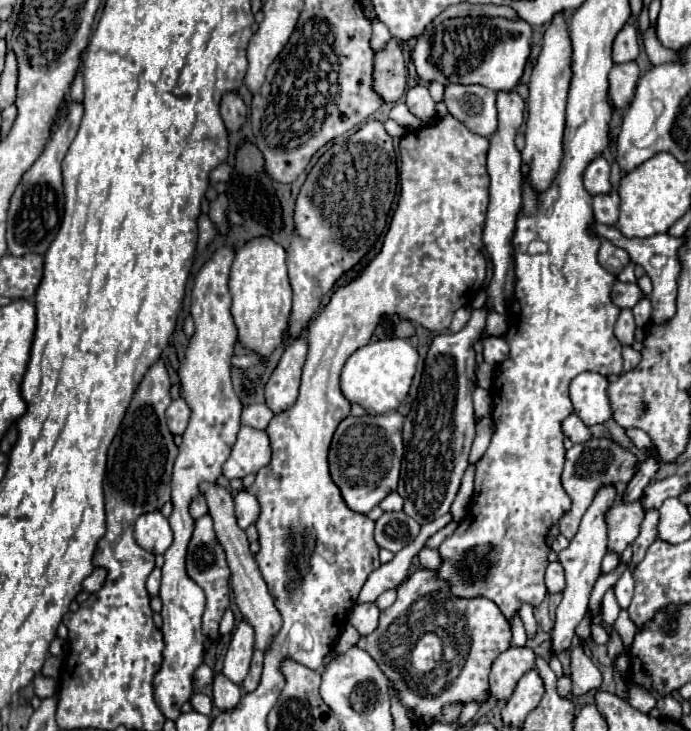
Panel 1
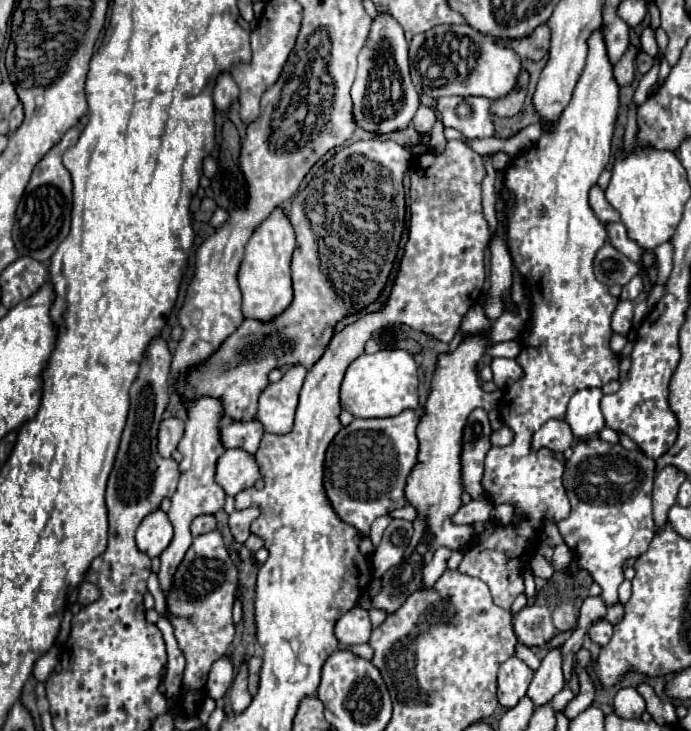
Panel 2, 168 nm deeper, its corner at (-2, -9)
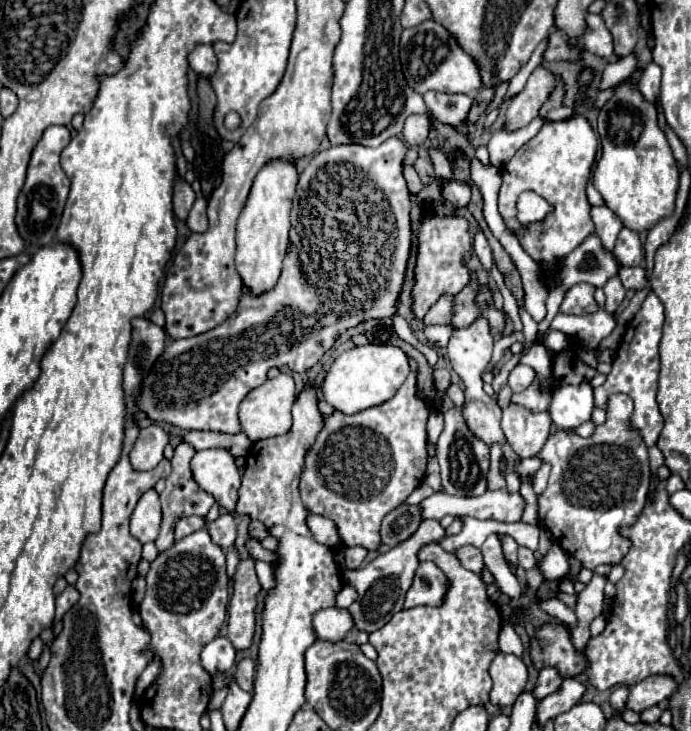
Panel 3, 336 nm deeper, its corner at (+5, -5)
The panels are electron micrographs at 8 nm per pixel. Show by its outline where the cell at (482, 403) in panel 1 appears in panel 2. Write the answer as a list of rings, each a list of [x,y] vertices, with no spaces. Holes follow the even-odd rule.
[[[475,409],[467,417],[467,427],[463,427],[463,451],[461,451],[461,471],[463,471],[463,491],[471,495],[471,499],[485,499],[485,491],[481,485],[483,479],[483,461],[487,451],[491,449],[491,427],[487,419],[487,411]]]

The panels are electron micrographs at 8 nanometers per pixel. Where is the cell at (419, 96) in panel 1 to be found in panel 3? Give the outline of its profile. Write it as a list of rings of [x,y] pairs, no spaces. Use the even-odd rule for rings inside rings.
[[[410,115],[404,123],[404,141],[410,145],[410,147],[416,147],[416,145],[422,145],[426,141],[430,133],[430,121],[426,115]]]

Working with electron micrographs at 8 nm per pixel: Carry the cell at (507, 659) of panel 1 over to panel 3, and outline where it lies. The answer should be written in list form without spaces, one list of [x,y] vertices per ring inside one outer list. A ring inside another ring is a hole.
[[[498,653],[490,665],[490,677],[494,681],[490,701],[498,707],[510,707],[526,687],[528,669],[520,657]]]

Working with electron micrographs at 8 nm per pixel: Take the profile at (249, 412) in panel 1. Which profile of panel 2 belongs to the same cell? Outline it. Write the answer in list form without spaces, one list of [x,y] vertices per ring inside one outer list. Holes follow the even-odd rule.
[[[249,421],[249,423],[221,423],[219,425],[219,435],[223,439],[223,447],[225,449],[243,449],[249,455],[255,455],[255,451],[259,449],[261,437],[263,437],[263,427],[261,423]]]

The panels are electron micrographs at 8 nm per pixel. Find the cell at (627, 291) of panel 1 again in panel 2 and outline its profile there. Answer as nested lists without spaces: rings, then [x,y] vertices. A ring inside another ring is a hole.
[[[635,275],[627,285],[623,285],[621,299],[631,299],[633,301],[641,291],[643,291],[643,277],[641,275]]]

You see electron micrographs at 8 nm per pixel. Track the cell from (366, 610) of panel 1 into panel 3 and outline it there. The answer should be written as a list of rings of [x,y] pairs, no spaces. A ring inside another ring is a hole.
[[[328,607],[314,615],[314,631],[318,633],[318,639],[324,641],[342,641],[352,629],[354,619],[348,609],[340,607]]]

